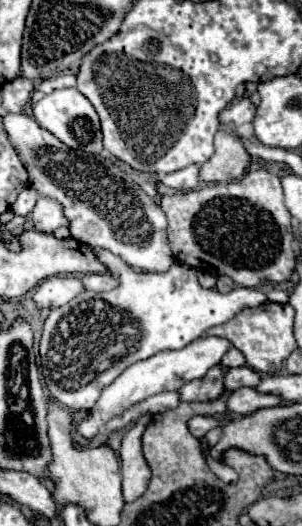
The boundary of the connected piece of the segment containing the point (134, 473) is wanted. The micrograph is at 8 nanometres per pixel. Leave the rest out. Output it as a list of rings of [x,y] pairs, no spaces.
[[[143,414],[123,436],[121,440],[121,472],[123,472],[123,498],[125,502],[137,500],[149,486],[151,470],[145,462],[143,450],[141,450],[141,434],[145,426],[151,422],[151,414]]]

